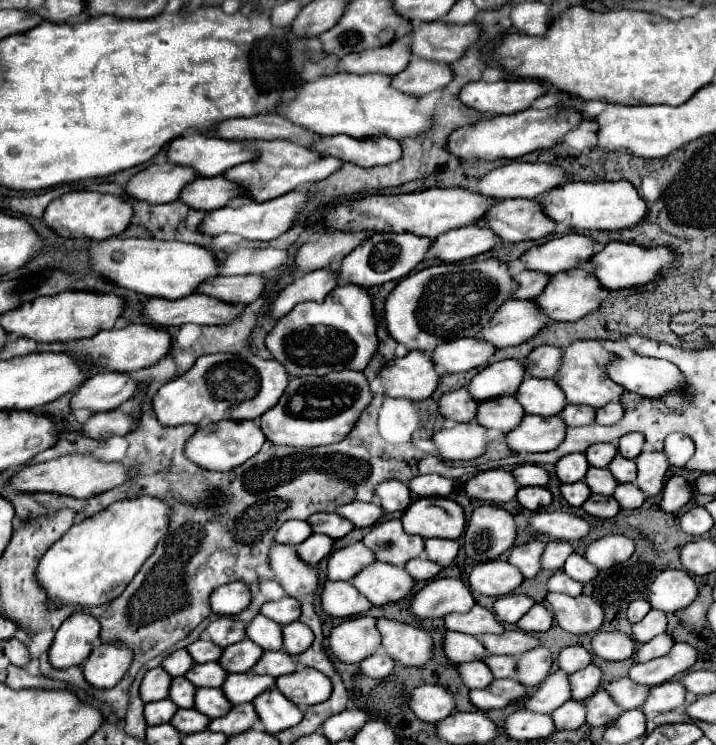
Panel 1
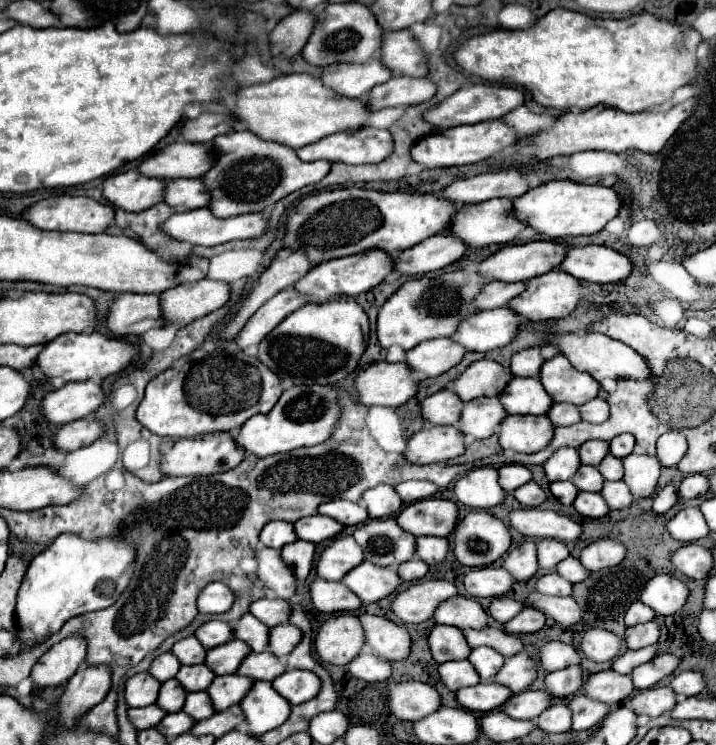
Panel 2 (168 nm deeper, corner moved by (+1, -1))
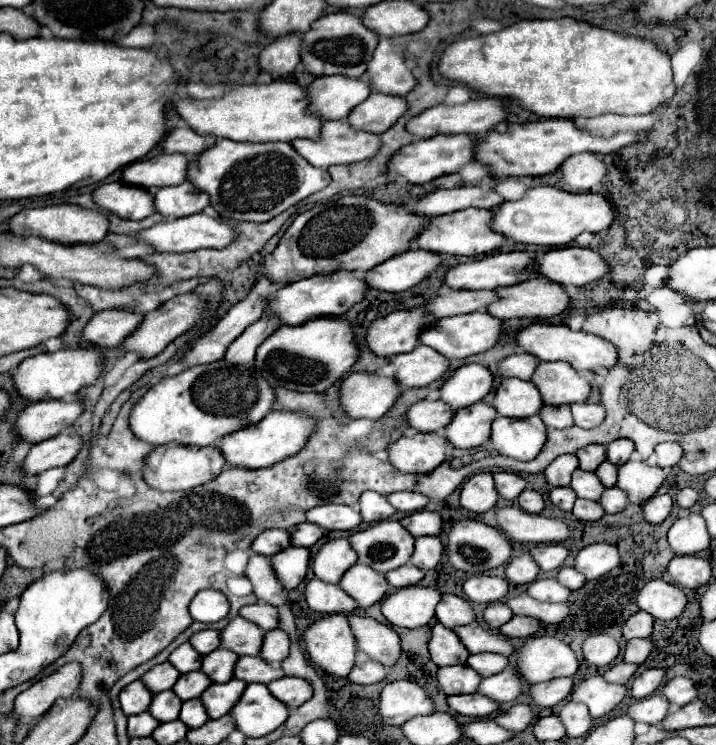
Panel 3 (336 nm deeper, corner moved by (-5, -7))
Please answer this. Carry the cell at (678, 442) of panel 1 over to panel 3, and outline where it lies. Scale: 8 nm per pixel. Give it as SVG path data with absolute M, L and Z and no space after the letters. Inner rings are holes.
M662 442L656 446L656 456L658 456L658 466L668 470L680 462L684 452L678 442Z

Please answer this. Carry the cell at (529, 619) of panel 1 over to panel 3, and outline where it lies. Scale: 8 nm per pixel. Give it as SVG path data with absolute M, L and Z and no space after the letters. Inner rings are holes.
M514 616L508 624L500 628L500 634L508 638L532 638L542 628L542 622L528 616Z

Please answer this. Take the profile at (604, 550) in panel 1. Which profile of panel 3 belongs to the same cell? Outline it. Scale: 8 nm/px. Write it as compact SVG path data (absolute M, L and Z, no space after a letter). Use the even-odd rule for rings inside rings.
M590 544L576 556L574 568L588 580L596 580L620 564L620 554L612 544Z

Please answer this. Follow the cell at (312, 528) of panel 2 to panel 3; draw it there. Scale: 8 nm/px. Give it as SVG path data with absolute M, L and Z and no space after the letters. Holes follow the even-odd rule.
M304 522L304 524L298 524L294 530L292 530L292 544L294 546L306 546L310 548L312 544L316 544L320 538L324 536L324 530L316 524L310 524L310 522Z

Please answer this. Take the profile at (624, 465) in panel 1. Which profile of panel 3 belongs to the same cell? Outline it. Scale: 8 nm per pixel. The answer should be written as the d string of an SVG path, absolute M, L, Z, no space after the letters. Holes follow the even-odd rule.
M604 460L604 462L600 464L600 468L596 470L596 474L598 474L598 478L602 480L602 484L604 484L606 488L616 486L616 482L618 482L618 466L614 466L610 460Z

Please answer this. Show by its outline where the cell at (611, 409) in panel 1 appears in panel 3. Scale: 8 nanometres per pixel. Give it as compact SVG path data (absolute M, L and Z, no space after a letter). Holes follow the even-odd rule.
M570 404L574 414L574 424L580 428L596 428L606 418L602 404Z

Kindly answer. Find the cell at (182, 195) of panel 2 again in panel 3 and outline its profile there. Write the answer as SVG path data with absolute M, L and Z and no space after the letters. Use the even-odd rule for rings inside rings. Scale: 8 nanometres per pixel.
M184 182L178 186L158 188L154 194L154 204L162 216L182 218L202 212L206 206L210 206L210 200L208 194L200 192L192 182Z

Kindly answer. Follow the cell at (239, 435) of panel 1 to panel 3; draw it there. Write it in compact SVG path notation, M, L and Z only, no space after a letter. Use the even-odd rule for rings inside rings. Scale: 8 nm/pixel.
M164 444L156 446L150 458L144 466L144 480L158 490L188 490L196 488L200 484L206 484L214 480L226 466L226 458L216 446L208 448L196 448L196 446L184 446L184 444Z

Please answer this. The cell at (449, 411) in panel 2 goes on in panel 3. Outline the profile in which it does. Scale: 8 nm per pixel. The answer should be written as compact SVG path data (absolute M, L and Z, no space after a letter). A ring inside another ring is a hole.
M422 400L410 406L408 424L418 432L442 432L452 420L454 410L442 400Z

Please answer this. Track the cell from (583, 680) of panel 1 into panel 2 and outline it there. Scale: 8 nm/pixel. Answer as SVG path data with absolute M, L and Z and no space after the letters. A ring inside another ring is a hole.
M570 666L558 672L550 672L544 678L544 688L546 692L550 692L556 698L564 698L564 696L572 696L580 690L582 686L582 668L580 666Z

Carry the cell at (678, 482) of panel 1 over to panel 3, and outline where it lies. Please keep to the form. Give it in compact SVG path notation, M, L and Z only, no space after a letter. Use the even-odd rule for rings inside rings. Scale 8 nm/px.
M662 494L662 496L654 496L652 500L648 500L644 504L644 518L652 524L660 524L666 520L666 516L670 514L674 506L674 500L670 494Z

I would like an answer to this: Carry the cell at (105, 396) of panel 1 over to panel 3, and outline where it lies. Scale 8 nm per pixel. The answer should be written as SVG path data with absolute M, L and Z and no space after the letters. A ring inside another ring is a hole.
M78 398L66 400L40 400L26 406L16 422L16 432L32 444L58 436L70 428L84 412L84 404Z

